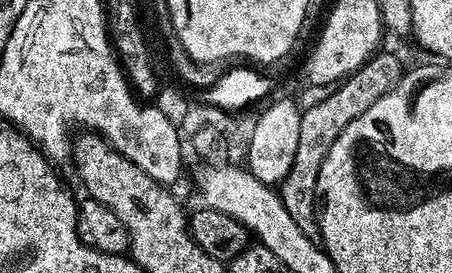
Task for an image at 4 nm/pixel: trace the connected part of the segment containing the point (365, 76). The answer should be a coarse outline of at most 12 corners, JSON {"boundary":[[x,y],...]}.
{"boundary":[[377,51],[300,117],[280,200],[320,240],[316,179],[351,120],[398,83],[400,60]]}

